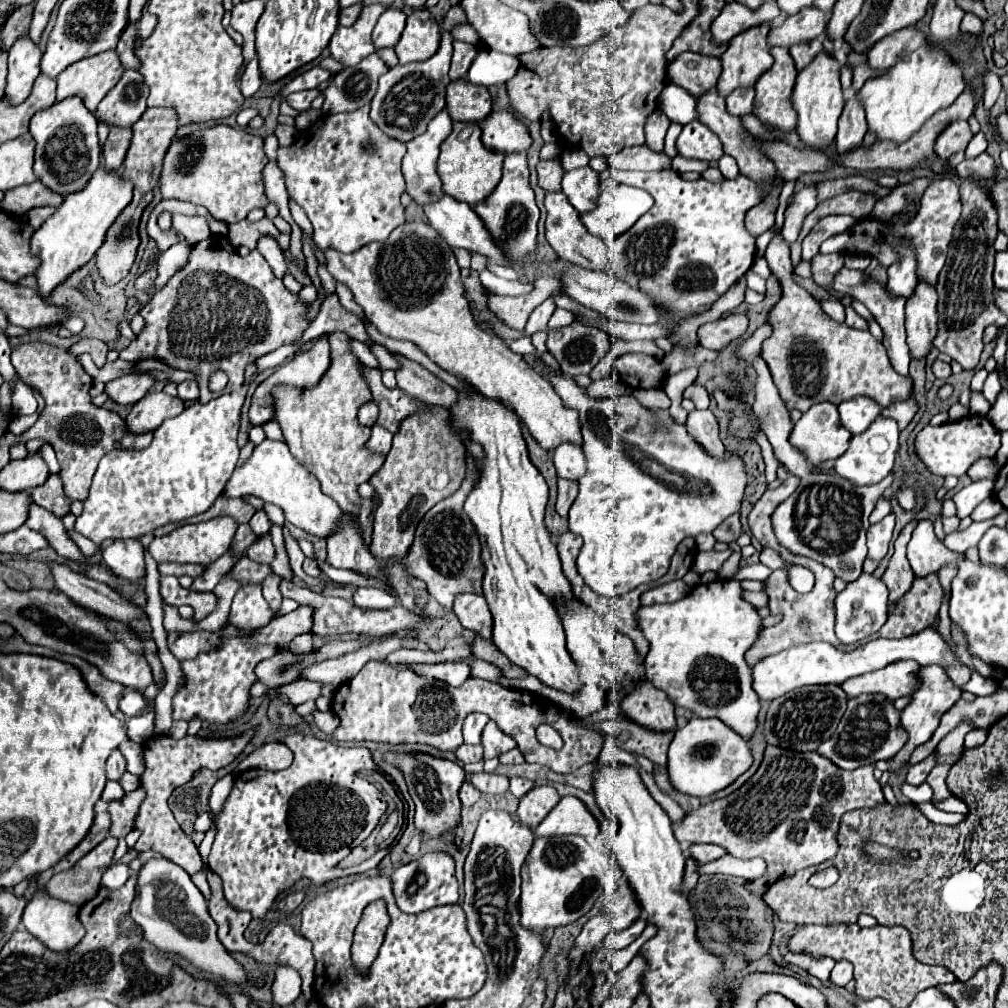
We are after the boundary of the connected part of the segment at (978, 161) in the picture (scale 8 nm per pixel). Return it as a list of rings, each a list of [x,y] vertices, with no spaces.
[[[981,153],[975,159],[963,159],[957,165],[957,171],[959,171],[961,177],[977,177],[977,179],[985,177],[985,179],[991,179],[991,177],[995,177],[995,161],[987,153]]]

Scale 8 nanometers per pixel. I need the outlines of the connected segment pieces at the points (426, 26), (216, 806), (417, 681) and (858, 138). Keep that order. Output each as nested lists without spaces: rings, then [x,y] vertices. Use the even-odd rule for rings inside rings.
[[[427,9],[413,11],[407,17],[407,29],[403,31],[399,43],[395,45],[399,63],[405,65],[429,59],[439,49],[439,41],[441,41],[441,27],[433,19],[433,15]]]
[[[225,775],[225,777],[213,787],[211,797],[209,797],[209,807],[211,807],[211,813],[213,813],[213,815],[223,807],[221,803],[225,803],[227,793],[231,791],[231,787],[233,787],[233,775]]]
[[[369,661],[351,681],[343,683],[335,693],[333,713],[339,717],[341,725],[333,737],[337,741],[347,741],[347,743],[361,743],[361,741],[375,741],[375,743],[389,743],[389,745],[423,743],[439,751],[455,751],[463,743],[463,735],[461,735],[463,719],[471,711],[475,711],[475,713],[485,713],[491,721],[497,723],[501,731],[511,735],[517,741],[517,747],[523,753],[527,763],[545,765],[555,773],[571,773],[581,765],[593,763],[603,749],[603,735],[583,727],[581,723],[607,721],[607,719],[615,721],[619,713],[619,703],[621,703],[619,697],[611,697],[609,703],[599,713],[591,715],[585,721],[579,721],[575,717],[569,717],[565,711],[561,711],[553,703],[549,701],[545,703],[543,697],[535,697],[525,691],[505,689],[493,681],[467,679],[467,683],[459,687],[451,687],[437,679],[417,677],[409,669],[393,667],[383,661]],[[541,723],[555,725],[557,733],[565,743],[559,751],[543,747],[537,741],[535,729]]]
[[[853,95],[845,103],[845,109],[839,117],[839,133],[835,137],[837,151],[847,153],[847,151],[859,147],[865,133],[867,133],[867,123],[865,123],[863,107],[859,107],[859,99],[857,99],[857,95]]]

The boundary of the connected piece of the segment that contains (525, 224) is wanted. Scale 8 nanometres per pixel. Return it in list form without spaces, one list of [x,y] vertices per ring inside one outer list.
[[[511,153],[505,155],[503,163],[503,177],[495,191],[483,199],[483,203],[475,205],[475,213],[483,219],[487,229],[491,231],[493,239],[511,255],[511,259],[523,261],[529,257],[537,247],[537,221],[539,209],[535,205],[533,189],[529,187],[529,169],[527,169],[527,153]]]

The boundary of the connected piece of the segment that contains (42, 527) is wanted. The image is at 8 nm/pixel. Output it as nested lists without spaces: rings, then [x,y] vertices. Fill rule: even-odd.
[[[31,505],[29,519],[25,521],[25,525],[33,531],[39,531],[61,557],[65,557],[69,561],[75,561],[79,565],[87,563],[87,557],[81,553],[81,549],[65,533],[65,527],[63,527],[61,519],[51,515],[49,511],[43,511],[43,507]]]

